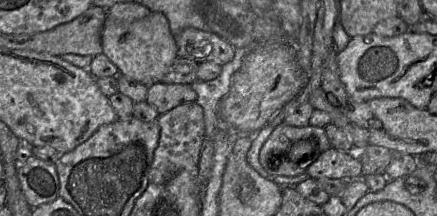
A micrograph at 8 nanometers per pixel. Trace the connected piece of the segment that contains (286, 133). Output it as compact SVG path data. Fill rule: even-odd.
M282 123L274 128L263 144L259 153L259 161L267 173L273 177L298 176L305 173L319 155L330 148L331 145L323 127L310 125L295 127ZM304 139L313 139L317 142L315 152L307 160L292 162L288 157L290 147L295 142Z

